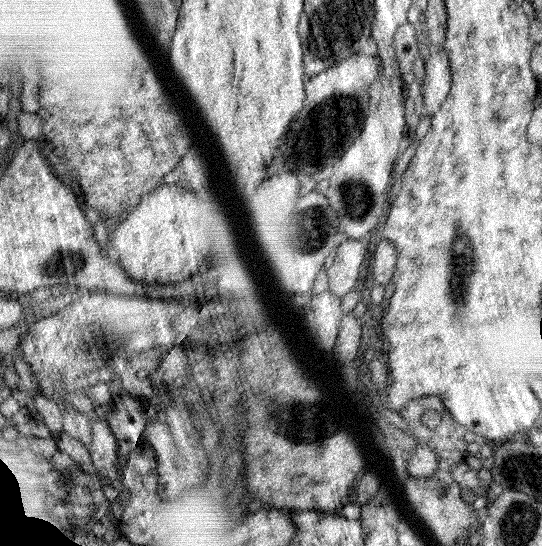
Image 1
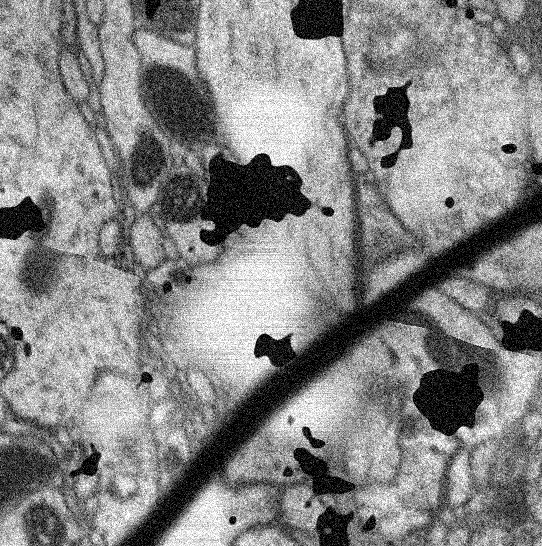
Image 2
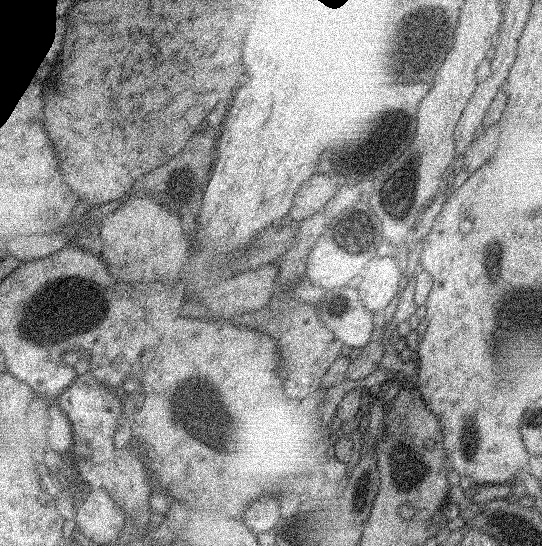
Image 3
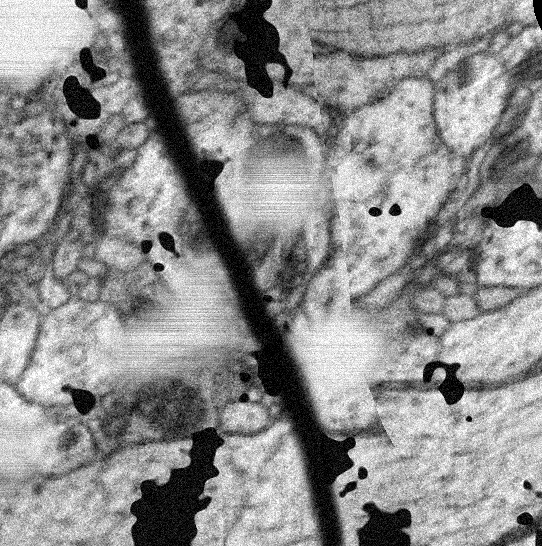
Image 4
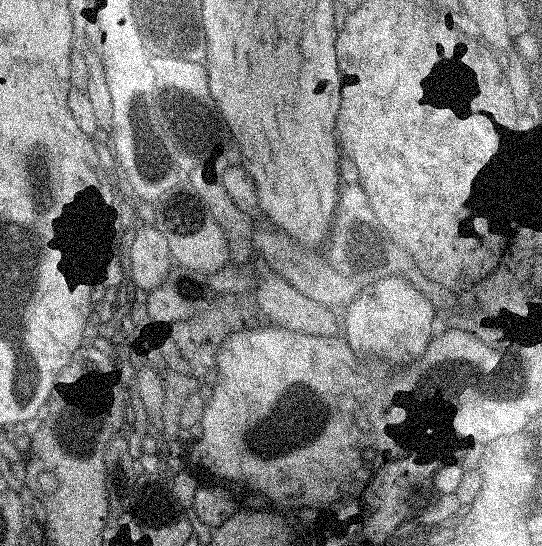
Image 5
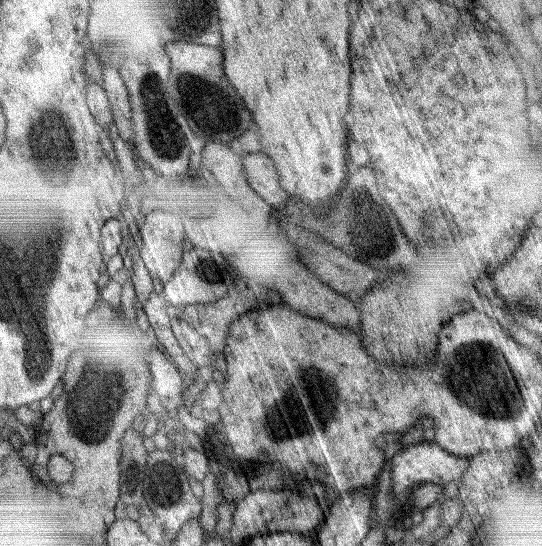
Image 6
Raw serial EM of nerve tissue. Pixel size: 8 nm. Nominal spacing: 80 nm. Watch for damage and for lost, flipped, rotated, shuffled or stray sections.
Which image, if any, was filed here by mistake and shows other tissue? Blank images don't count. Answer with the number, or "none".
4

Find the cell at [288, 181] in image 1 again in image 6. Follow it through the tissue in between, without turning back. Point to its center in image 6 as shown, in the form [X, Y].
[262, 176]

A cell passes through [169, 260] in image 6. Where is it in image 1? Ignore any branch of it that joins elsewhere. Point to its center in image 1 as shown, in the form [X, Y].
[345, 269]

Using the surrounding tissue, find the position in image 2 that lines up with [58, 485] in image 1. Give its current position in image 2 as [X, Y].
[519, 506]

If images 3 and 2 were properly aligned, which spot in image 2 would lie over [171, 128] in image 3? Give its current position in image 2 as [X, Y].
[399, 188]

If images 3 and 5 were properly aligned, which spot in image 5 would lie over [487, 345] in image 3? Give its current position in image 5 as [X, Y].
[28, 291]

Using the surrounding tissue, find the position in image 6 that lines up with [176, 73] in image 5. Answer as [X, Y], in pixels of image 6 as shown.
[188, 55]

